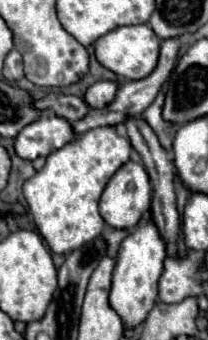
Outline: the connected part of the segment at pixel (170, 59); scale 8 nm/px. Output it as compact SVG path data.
M163 41L163 43L161 43L159 63L157 63L157 67L153 69L153 73L147 75L145 79L139 79L139 81L125 81L125 83L119 87L115 99L113 99L107 107L103 107L103 109L91 109L91 111L87 111L85 117L81 117L79 121L73 121L73 123L71 123L73 133L75 133L75 135L81 135L81 133L85 133L85 131L89 131L89 129L93 129L93 127L101 127L101 125L119 125L119 123L123 123L125 117L129 117L129 115L139 117L139 115L143 113L143 109L147 109L147 105L151 105L151 101L157 97L161 85L163 85L163 83L167 81L167 77L171 75L173 67L175 67L177 53L179 53L177 41Z

